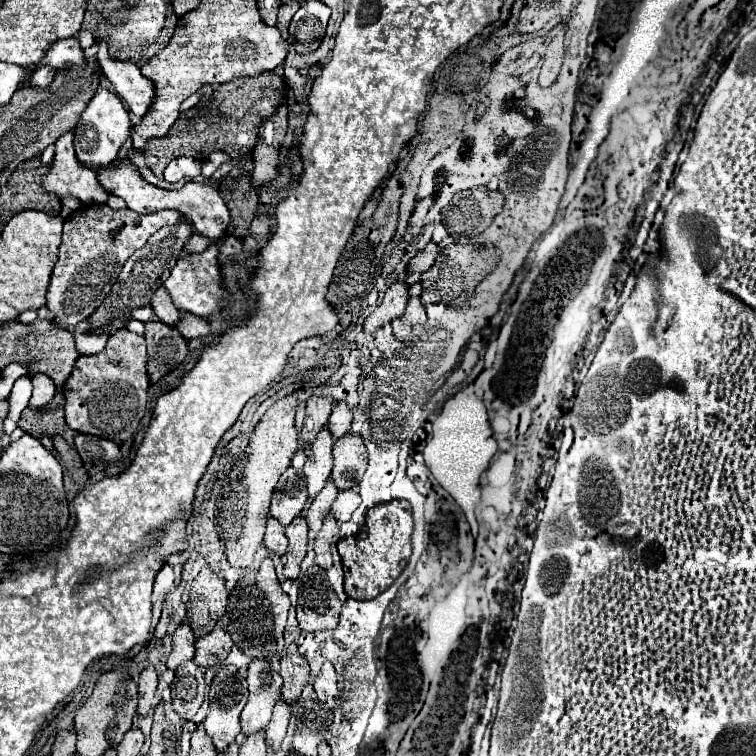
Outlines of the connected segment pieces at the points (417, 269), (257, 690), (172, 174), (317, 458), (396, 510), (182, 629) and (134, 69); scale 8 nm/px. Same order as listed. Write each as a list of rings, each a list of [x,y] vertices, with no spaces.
[[[428,242],[428,246],[424,250],[420,250],[408,264],[408,270],[406,270],[406,284],[414,284],[420,280],[422,272],[426,272],[434,260],[436,260],[436,254],[438,254],[438,244],[436,242]]]
[[[252,660],[248,666],[248,702],[242,710],[242,732],[254,734],[268,726],[272,708],[280,696],[282,678],[266,660]]]
[[[176,158],[164,170],[166,182],[180,182],[182,178],[200,176],[200,162],[194,158]]]
[[[326,426],[318,432],[316,440],[308,444],[306,448],[306,464],[304,464],[304,474],[308,480],[308,494],[314,498],[326,484],[332,472],[332,444],[334,438],[326,430]]]
[[[386,502],[374,506],[366,514],[364,526],[350,538],[338,542],[338,552],[344,564],[344,590],[350,598],[370,600],[384,592],[404,570],[400,560],[410,558],[412,506],[410,502]]]
[[[180,624],[176,632],[172,634],[172,652],[168,656],[168,668],[176,670],[182,662],[194,658],[194,634],[192,628],[186,624]]]
[[[105,41],[99,43],[98,60],[102,64],[106,78],[114,86],[114,92],[124,100],[126,108],[134,116],[142,118],[154,98],[152,82],[140,74],[140,68],[134,62],[112,60]]]

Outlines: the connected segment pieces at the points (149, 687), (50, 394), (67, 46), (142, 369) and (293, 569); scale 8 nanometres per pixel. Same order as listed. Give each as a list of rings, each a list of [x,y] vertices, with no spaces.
[[[146,666],[138,680],[138,714],[146,716],[152,708],[152,698],[158,686],[157,672],[154,666]]]
[[[34,374],[32,376],[32,384],[34,384],[34,394],[30,398],[30,408],[44,406],[44,404],[48,404],[54,398],[56,386],[54,386],[52,378],[48,378],[44,374]]]
[[[76,38],[54,42],[38,66],[50,64],[50,66],[54,66],[54,70],[60,70],[60,66],[64,66],[66,62],[76,64],[76,66],[84,64],[82,62],[82,48]]]
[[[126,328],[116,330],[100,354],[80,356],[64,384],[64,414],[66,424],[82,434],[94,434],[116,444],[132,438],[146,410],[148,392],[146,374],[146,344],[144,336]]]
[[[296,516],[292,524],[286,526],[286,538],[288,538],[288,550],[284,562],[284,576],[294,580],[298,576],[300,562],[306,556],[306,544],[308,544],[308,524],[304,516]]]

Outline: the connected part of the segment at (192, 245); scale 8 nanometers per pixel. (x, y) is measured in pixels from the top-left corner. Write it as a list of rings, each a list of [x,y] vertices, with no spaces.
[[[192,234],[192,236],[188,238],[184,250],[186,250],[188,254],[194,254],[194,252],[202,252],[202,250],[206,250],[208,244],[210,244],[208,238],[204,238],[204,236],[200,236],[200,234]]]

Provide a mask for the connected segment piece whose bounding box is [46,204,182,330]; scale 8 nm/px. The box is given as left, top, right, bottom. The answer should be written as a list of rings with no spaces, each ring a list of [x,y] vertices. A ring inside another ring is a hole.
[[[106,204],[82,206],[74,210],[64,220],[64,234],[60,244],[58,262],[54,266],[48,290],[46,290],[46,306],[54,314],[54,324],[58,328],[70,328],[86,320],[100,302],[108,296],[108,290],[118,280],[120,266],[142,248],[148,238],[160,230],[162,226],[172,226],[180,220],[182,214],[178,210],[160,210],[154,214],[136,214],[132,210],[112,210]]]

